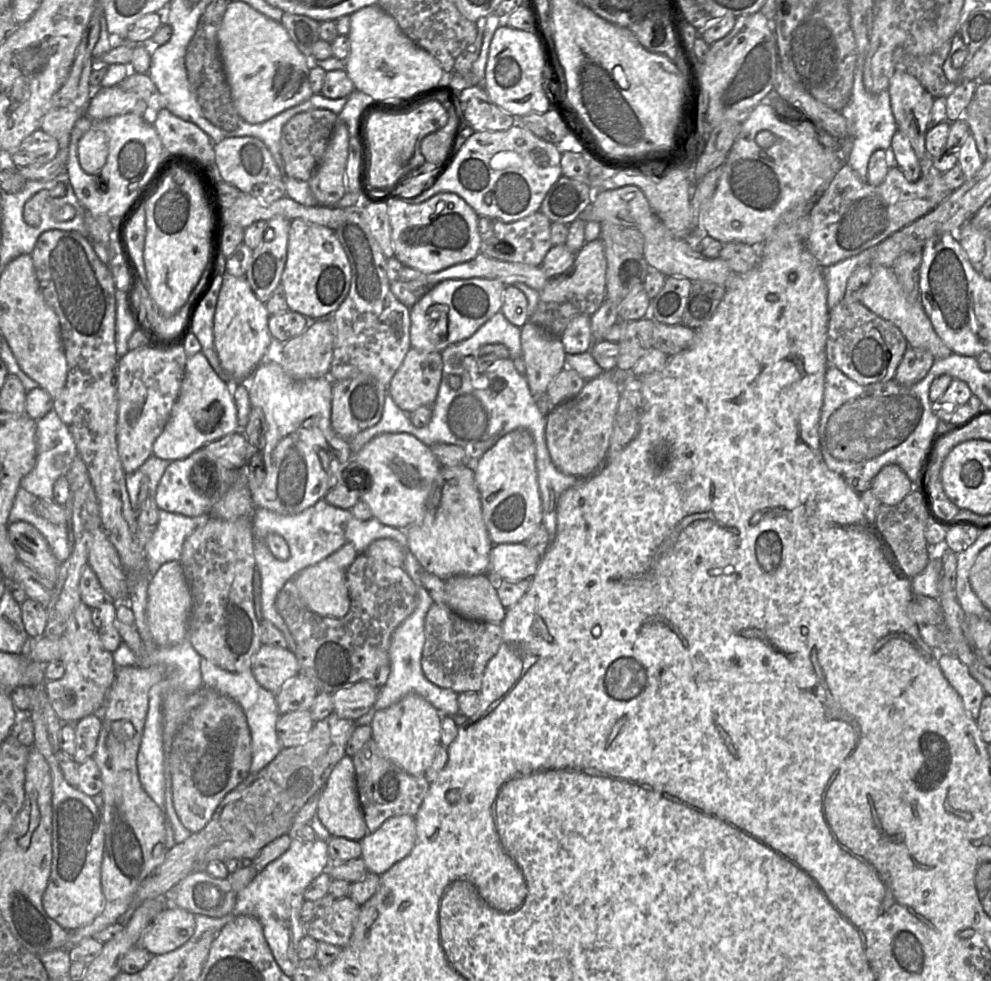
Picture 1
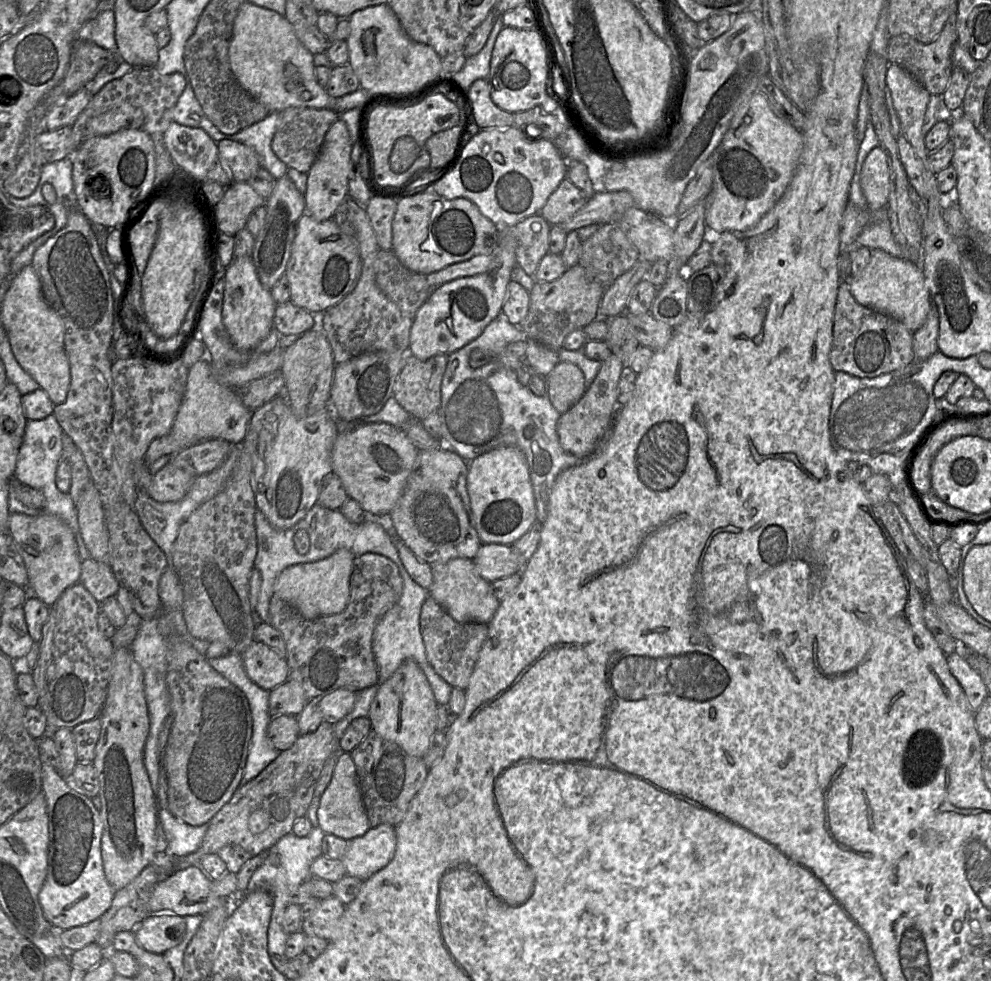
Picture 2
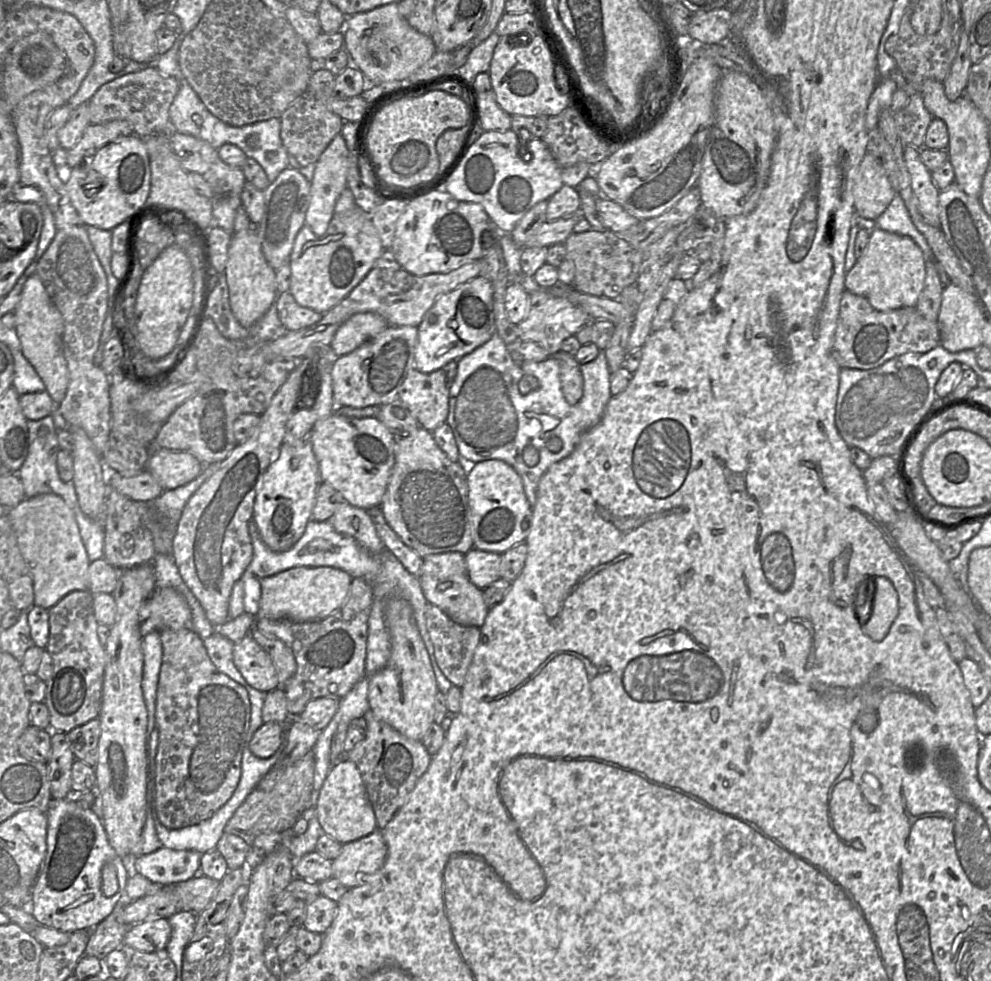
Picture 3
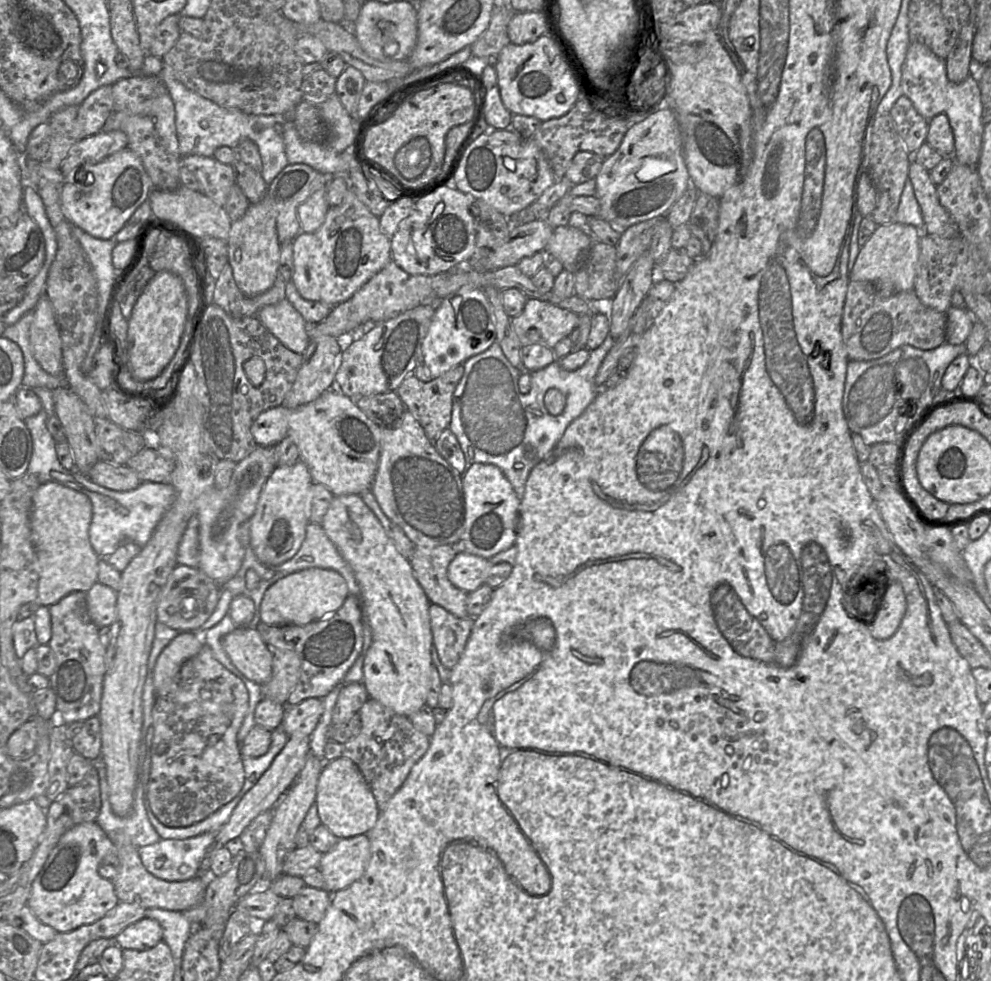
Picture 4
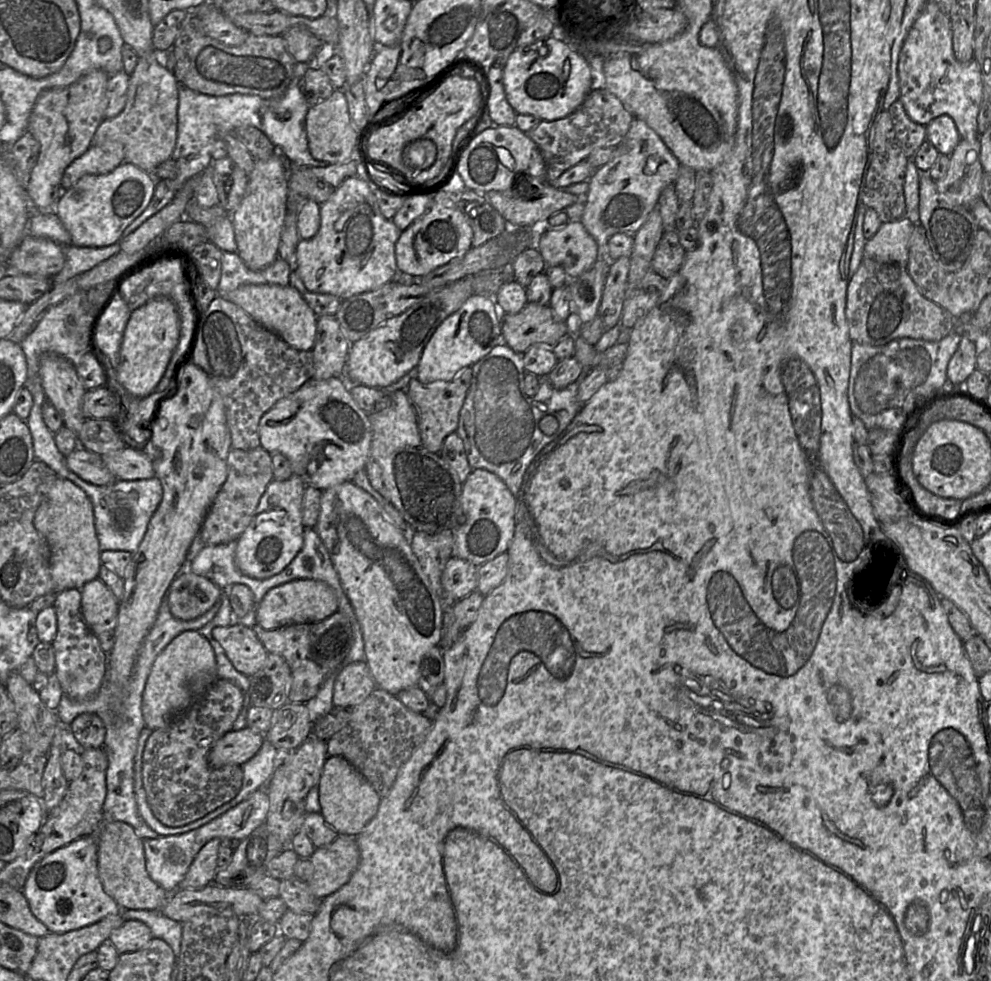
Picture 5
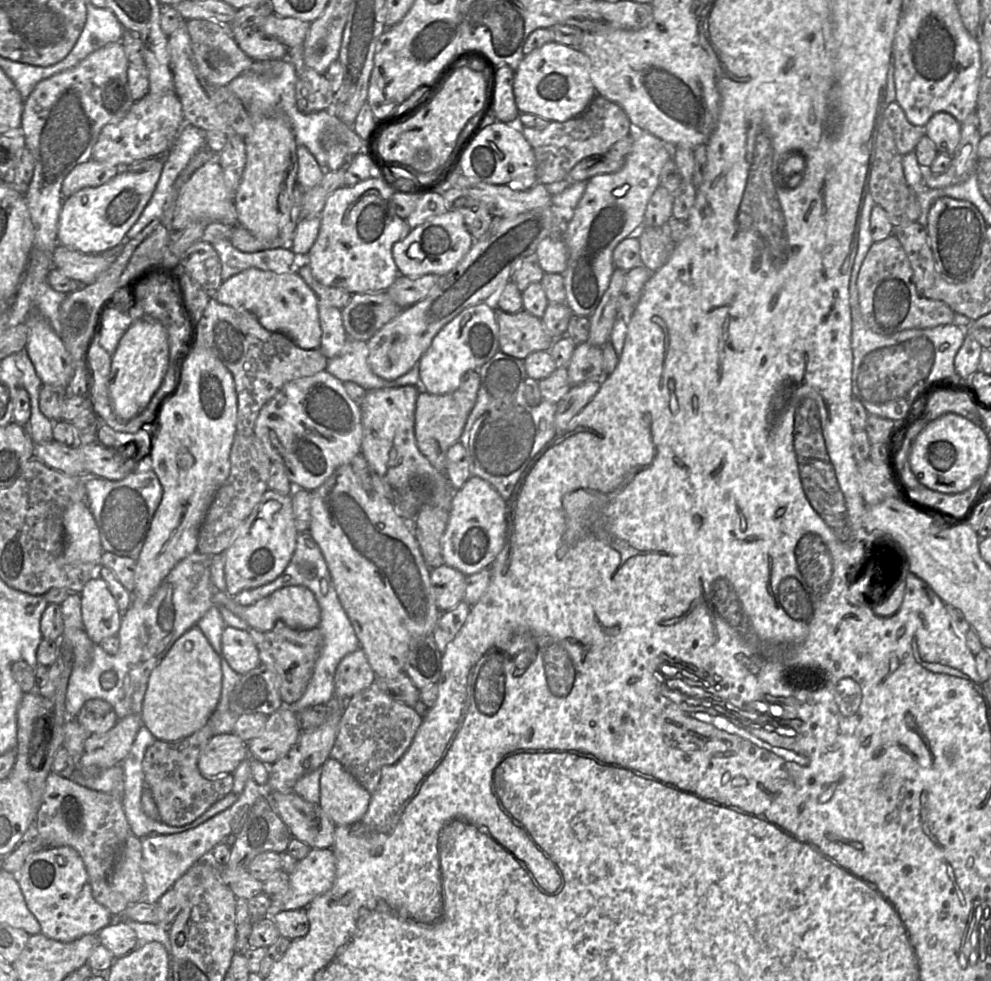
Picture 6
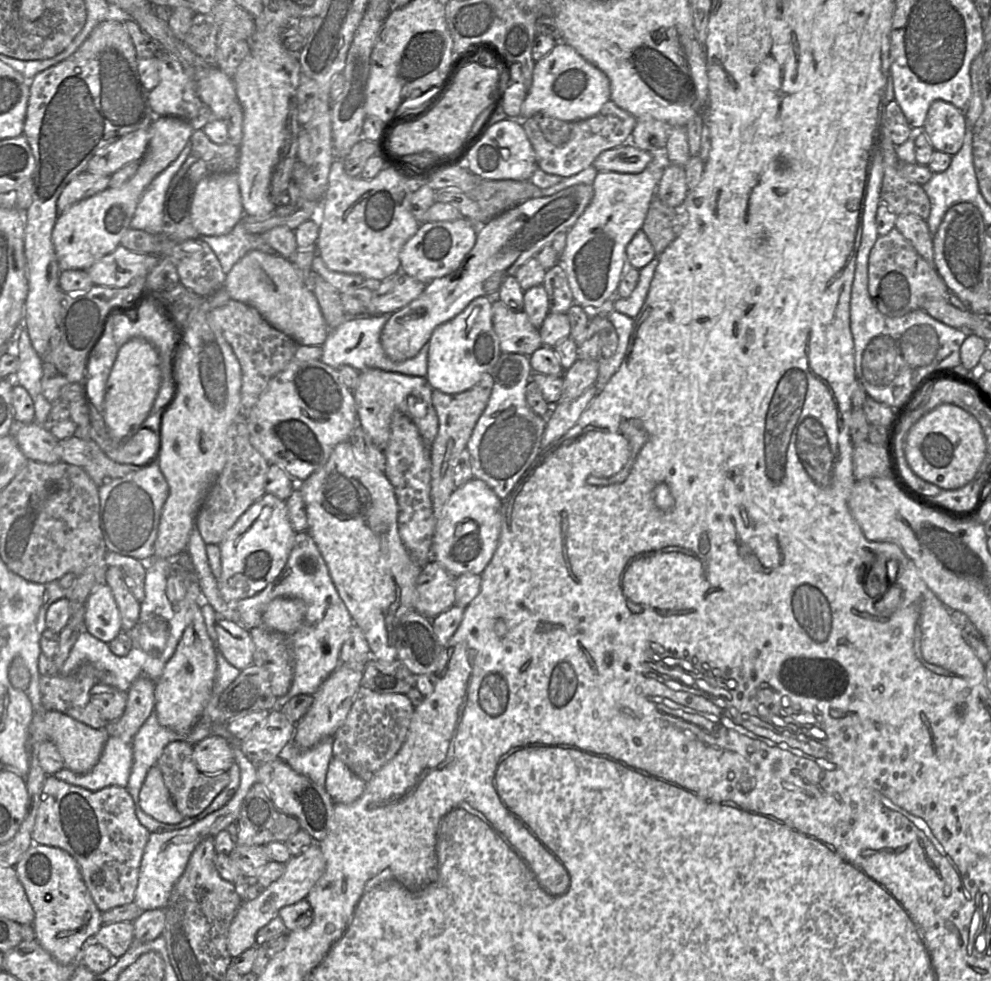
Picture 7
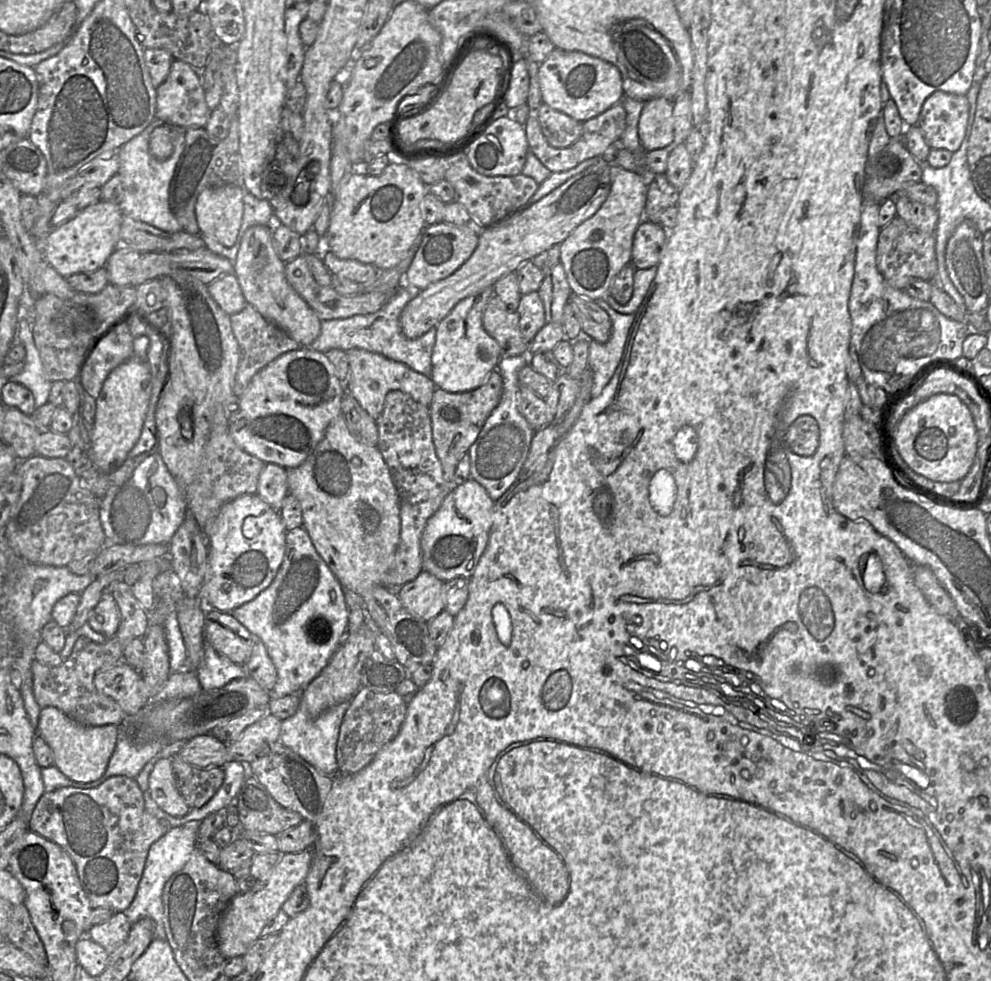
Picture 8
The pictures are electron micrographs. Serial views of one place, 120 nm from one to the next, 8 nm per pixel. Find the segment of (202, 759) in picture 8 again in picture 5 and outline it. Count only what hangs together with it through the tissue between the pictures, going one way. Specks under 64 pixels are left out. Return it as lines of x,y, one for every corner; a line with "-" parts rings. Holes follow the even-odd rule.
245,727
238,731
229,731
213,745
207,755
207,762
212,769
226,765
242,766
262,747
264,733

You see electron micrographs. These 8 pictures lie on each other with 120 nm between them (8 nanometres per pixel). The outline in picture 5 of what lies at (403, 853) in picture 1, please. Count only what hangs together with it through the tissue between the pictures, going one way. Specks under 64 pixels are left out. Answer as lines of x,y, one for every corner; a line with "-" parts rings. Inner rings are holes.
338,836
330,844
315,848
308,858
313,866
308,886
316,898
324,899
350,880
359,865
360,850
356,837

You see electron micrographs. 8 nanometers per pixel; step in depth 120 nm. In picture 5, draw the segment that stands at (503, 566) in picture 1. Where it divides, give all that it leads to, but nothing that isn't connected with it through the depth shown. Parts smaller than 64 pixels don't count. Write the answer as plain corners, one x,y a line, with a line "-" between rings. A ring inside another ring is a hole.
456,556
448,559
441,575
446,603
454,603
477,590
478,567

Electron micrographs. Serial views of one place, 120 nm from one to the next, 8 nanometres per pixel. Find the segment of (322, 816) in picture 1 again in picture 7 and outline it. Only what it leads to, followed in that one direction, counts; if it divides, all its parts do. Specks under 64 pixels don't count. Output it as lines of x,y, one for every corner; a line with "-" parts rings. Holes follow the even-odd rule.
334,757
331,759
324,787
334,803
355,802
362,796
365,785
343,762

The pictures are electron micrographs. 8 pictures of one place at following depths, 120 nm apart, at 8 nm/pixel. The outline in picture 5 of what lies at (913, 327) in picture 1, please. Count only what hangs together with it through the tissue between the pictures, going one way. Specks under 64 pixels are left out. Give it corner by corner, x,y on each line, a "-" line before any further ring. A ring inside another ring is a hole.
907,217
882,223
876,234
866,241
863,258
907,268
909,239
914,227
915,223

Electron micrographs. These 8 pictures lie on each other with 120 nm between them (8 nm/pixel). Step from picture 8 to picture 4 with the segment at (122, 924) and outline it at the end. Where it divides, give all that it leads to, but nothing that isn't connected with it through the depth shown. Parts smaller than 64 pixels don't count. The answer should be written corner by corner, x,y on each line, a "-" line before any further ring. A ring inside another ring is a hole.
143,918
123,929
113,940
121,949
144,951
163,940
163,930
155,919

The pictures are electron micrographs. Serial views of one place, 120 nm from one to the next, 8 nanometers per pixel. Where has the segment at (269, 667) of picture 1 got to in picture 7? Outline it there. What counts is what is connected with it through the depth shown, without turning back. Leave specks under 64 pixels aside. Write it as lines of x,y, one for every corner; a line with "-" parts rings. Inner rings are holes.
218,618
215,623
217,649
234,668
242,671
253,664
254,643
240,623

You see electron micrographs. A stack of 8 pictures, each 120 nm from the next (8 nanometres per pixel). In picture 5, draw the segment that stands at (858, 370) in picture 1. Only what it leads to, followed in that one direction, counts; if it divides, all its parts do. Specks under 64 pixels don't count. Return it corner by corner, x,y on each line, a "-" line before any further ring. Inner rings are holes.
863,258
850,278
845,314
852,342
870,346
881,346
904,337
940,341
953,331
955,319
919,292
906,267
870,258

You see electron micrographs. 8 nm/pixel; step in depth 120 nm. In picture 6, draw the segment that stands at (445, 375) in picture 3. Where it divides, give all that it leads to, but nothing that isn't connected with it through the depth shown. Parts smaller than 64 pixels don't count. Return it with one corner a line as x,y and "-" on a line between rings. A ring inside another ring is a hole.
478,370
468,371
462,377
458,389
452,393
435,395
420,386
415,409
415,438
421,453
440,473
446,474
446,453
452,445
460,441
469,414
475,406
479,388

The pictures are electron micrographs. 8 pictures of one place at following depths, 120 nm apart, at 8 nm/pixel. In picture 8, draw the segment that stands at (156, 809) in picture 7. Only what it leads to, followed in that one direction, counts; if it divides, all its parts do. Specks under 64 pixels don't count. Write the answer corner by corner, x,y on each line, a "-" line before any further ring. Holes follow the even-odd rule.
171,758
155,761
149,775
149,792
160,809
171,816
181,817
190,811
178,791

